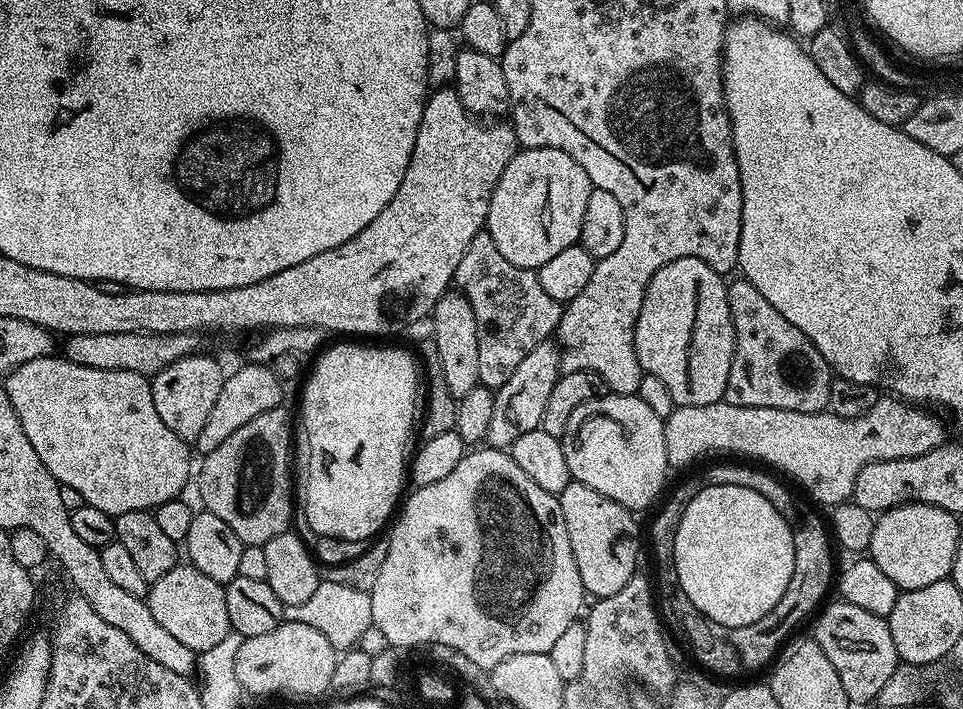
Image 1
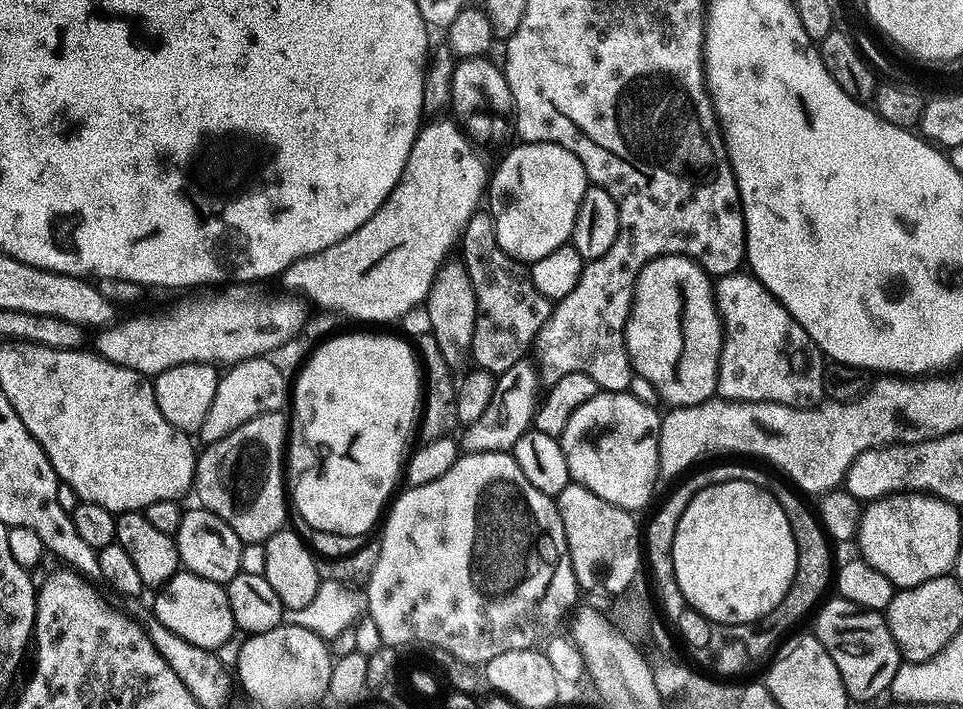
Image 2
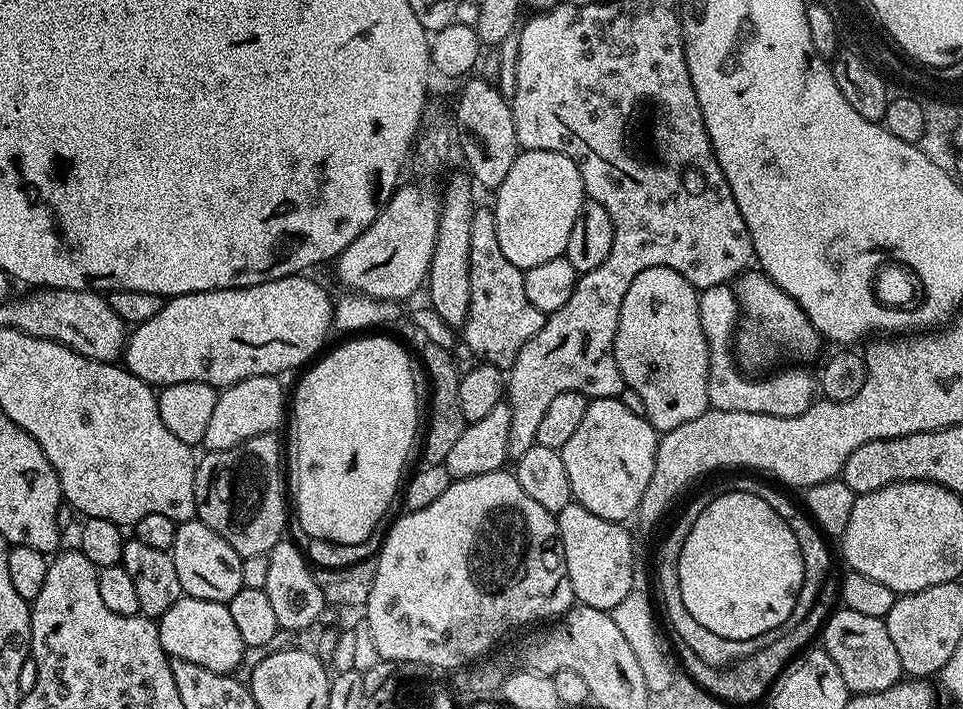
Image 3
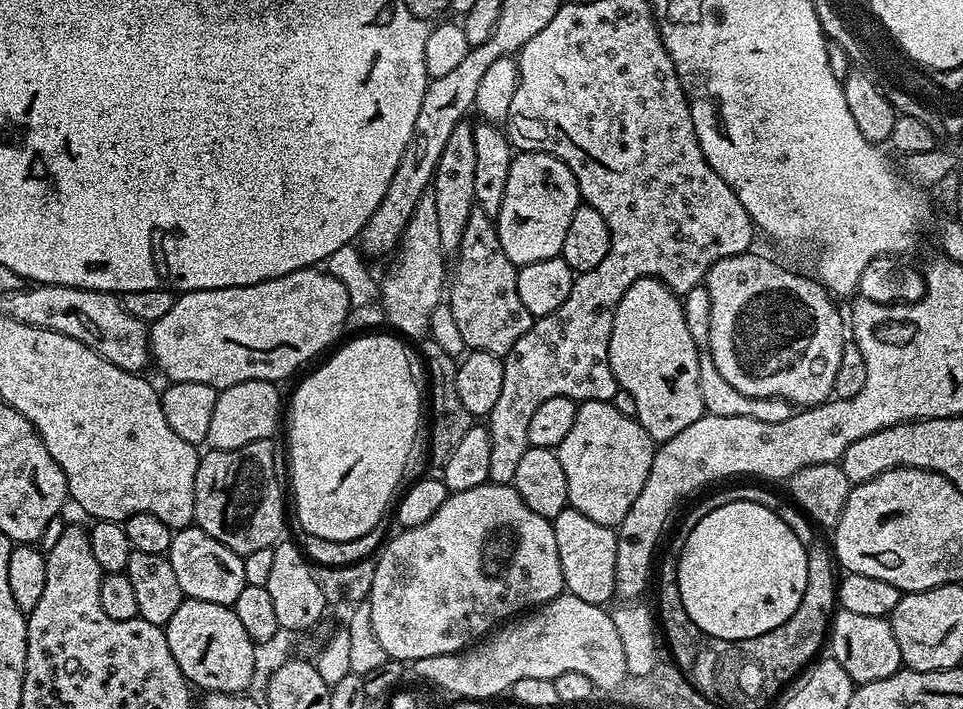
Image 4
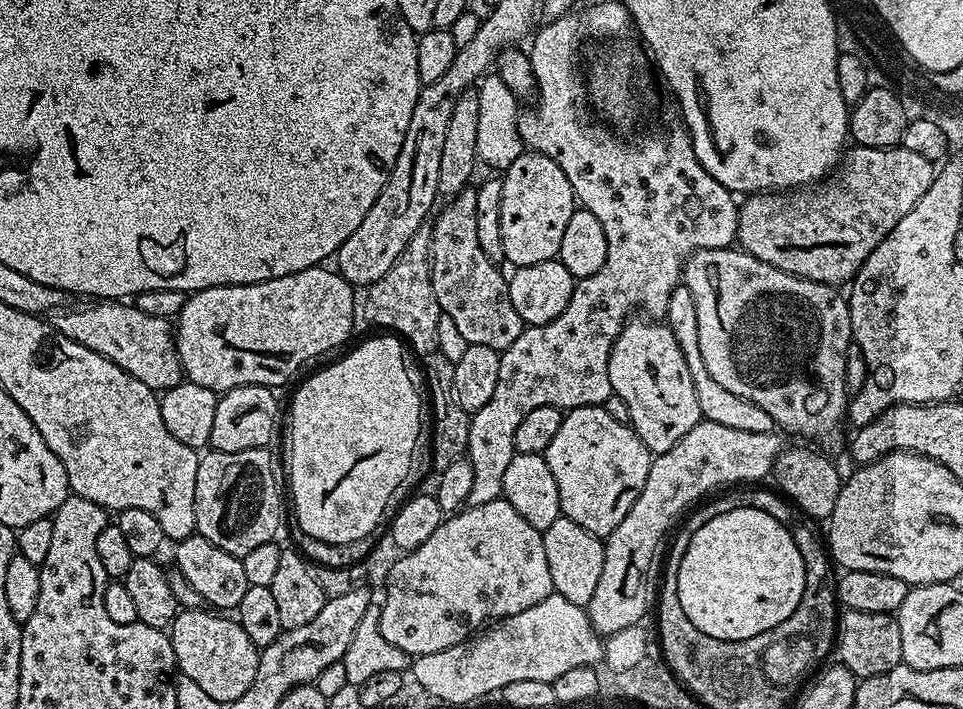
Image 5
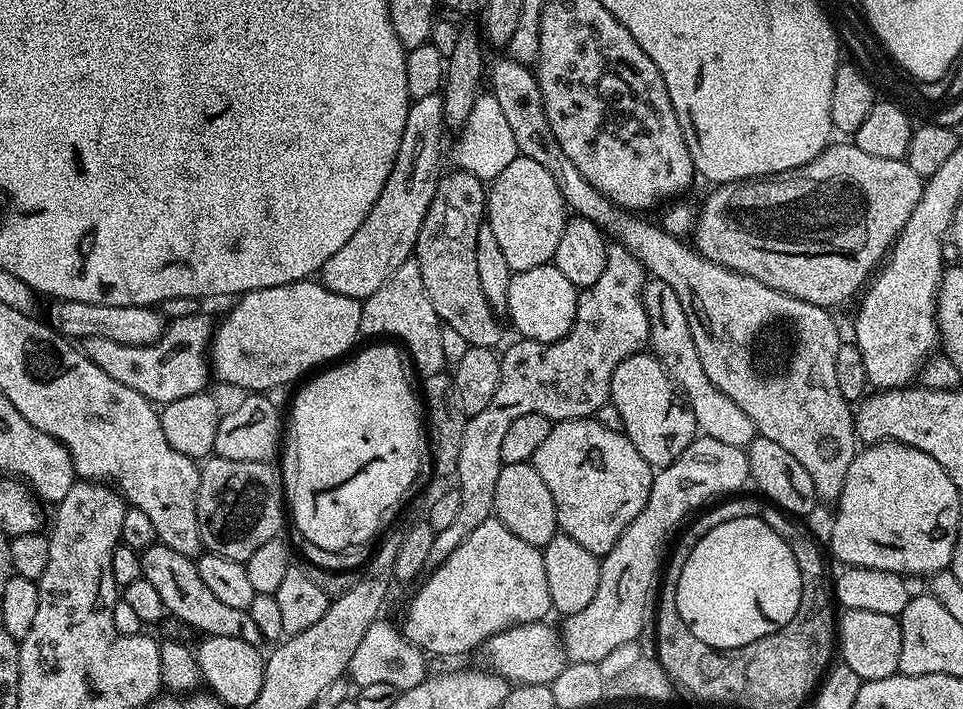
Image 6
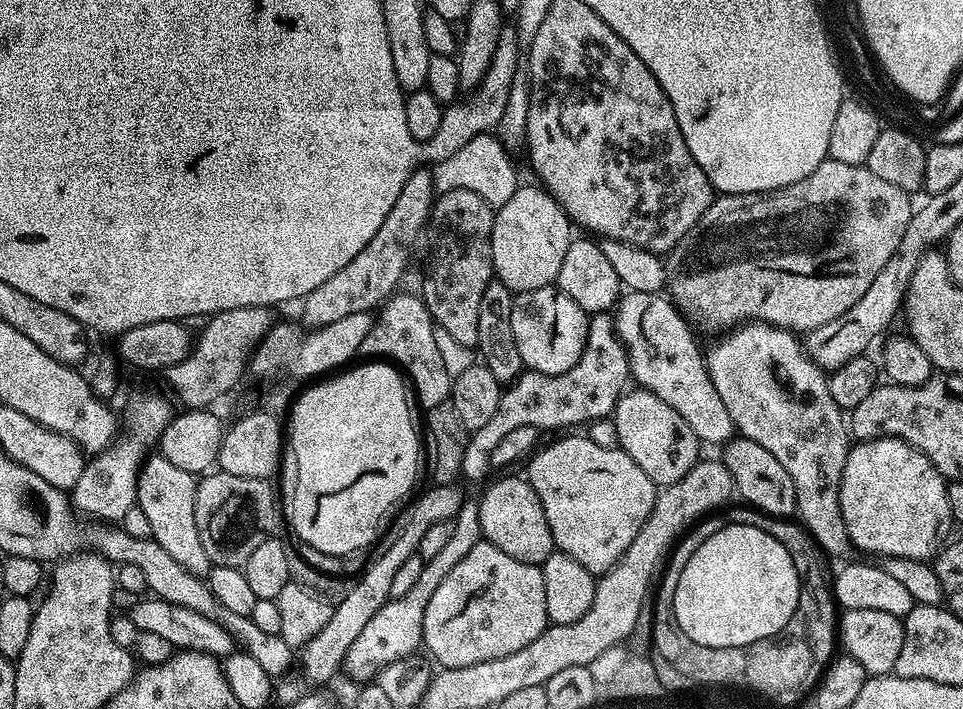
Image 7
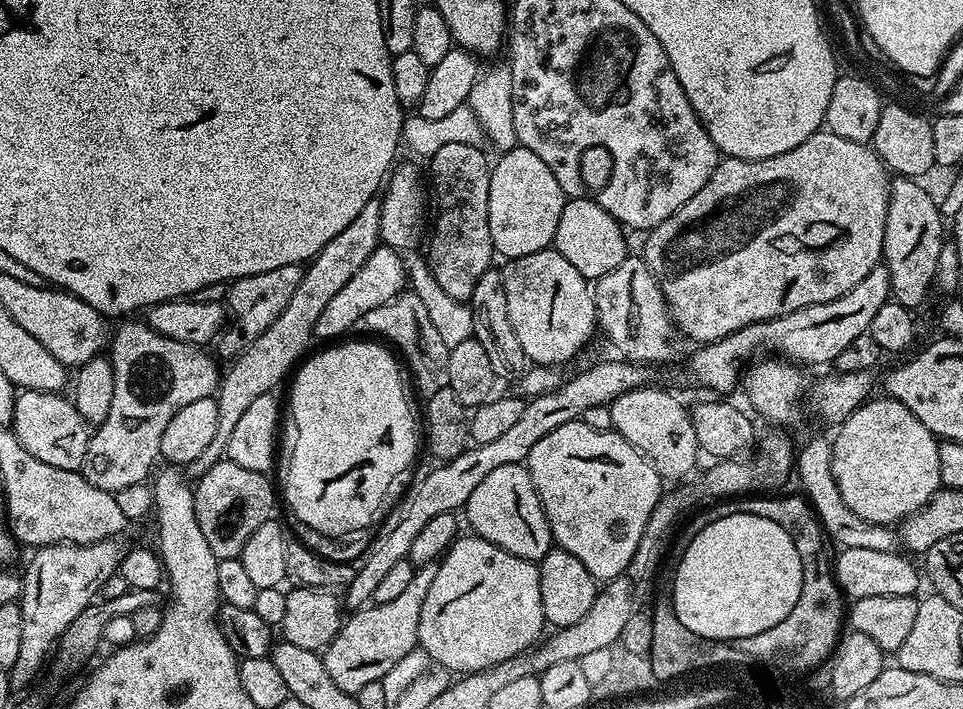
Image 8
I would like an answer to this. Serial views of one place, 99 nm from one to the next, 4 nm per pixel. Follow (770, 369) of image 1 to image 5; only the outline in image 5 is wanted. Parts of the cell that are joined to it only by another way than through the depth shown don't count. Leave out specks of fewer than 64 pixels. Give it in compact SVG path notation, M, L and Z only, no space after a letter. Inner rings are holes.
M678 286L670 294L666 323L686 358L686 366L690 366L690 378L694 378L694 390L698 394L701 417L710 422L718 422L718 426L728 426L730 430L750 430L750 434L773 431L774 425L766 410L754 406L754 402L746 402L746 398L730 394L730 390L718 386L718 382L710 378L710 370L706 370L706 362L702 362L702 350L698 350L698 316L694 314L694 300L690 298L688 288Z

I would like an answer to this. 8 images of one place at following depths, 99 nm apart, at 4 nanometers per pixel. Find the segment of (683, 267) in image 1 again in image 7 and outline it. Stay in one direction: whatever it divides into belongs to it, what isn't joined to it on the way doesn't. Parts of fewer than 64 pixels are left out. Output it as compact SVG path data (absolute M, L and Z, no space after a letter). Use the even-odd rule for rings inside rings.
M636 386L633 389L633 392L628 390L621 395L614 409L616 436L620 439L617 440L618 446L630 454L630 458L634 458L642 470L646 470L657 486L678 482L698 462L701 441L696 439L694 430L690 430L686 418L682 418L674 406L668 406L647 388Z

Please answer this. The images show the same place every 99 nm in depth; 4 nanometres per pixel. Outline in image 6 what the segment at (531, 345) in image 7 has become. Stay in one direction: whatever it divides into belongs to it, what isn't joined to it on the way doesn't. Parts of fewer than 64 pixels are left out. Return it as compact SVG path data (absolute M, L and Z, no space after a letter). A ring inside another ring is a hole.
M549 262L538 266L534 270L517 272L513 275L508 287L508 310L507 319L512 319L512 324L525 336L536 344L555 345L563 341L564 336L572 329L572 324L576 320L576 302L578 299L578 289L562 274L562 270L556 268L555 263Z

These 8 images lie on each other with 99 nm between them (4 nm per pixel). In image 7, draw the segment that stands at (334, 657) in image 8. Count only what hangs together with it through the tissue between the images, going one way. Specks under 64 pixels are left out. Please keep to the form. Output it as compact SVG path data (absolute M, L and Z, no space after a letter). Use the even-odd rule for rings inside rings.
M465 499L454 521L454 535L448 539L444 549L434 554L434 558L425 560L418 582L414 582L414 586L410 586L406 594L393 596L391 600L387 600L382 610L378 610L378 614L374 614L374 618L366 622L366 627L355 639L354 646L350 646L342 665L343 671L348 671L350 679L360 680L359 682L375 681L380 671L390 662L406 659L417 651L416 647L419 649L423 645L426 606L430 606L434 590L442 586L446 574L450 574L450 570L454 570L454 566L458 566L458 562L462 562L462 558L466 558L466 554L470 554L470 550L474 550L474 546L481 543L481 540L480 505L475 499Z

